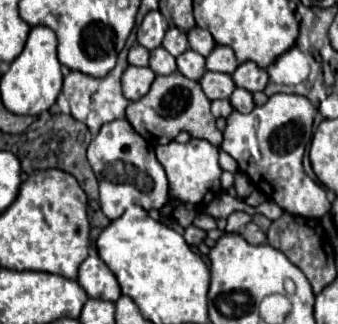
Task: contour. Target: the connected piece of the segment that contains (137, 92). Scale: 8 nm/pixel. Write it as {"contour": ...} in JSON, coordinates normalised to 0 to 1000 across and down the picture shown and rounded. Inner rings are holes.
{"contour":[[[379,204],[361,228],[361,290],[396,315],[420,302],[438,278],[444,259],[456,253],[462,228],[444,210],[408,210],[408,204]]]}

